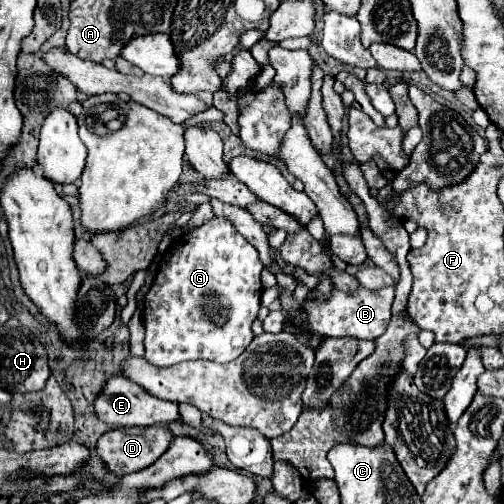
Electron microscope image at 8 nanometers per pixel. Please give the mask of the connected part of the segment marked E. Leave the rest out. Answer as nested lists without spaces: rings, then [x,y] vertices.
[[[112,376],[106,380],[104,388],[94,400],[94,412],[96,416],[110,424],[110,426],[152,426],[152,424],[170,424],[178,420],[178,406],[168,400],[160,400],[156,396],[150,396],[146,390],[142,390],[138,384],[124,376]]]

